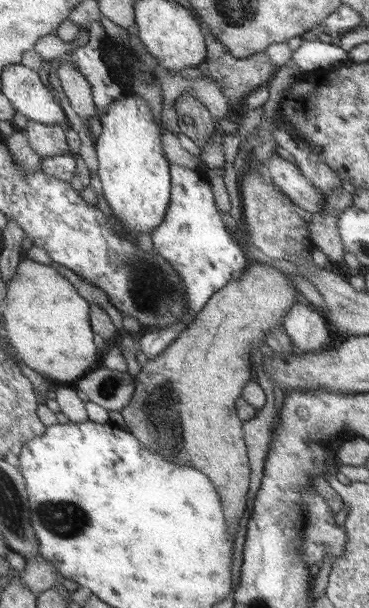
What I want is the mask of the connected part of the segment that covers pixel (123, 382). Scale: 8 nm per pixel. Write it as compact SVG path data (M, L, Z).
M101 366L94 369L73 387L83 391L91 402L105 410L123 410L135 392L136 378L128 371L118 372Z

